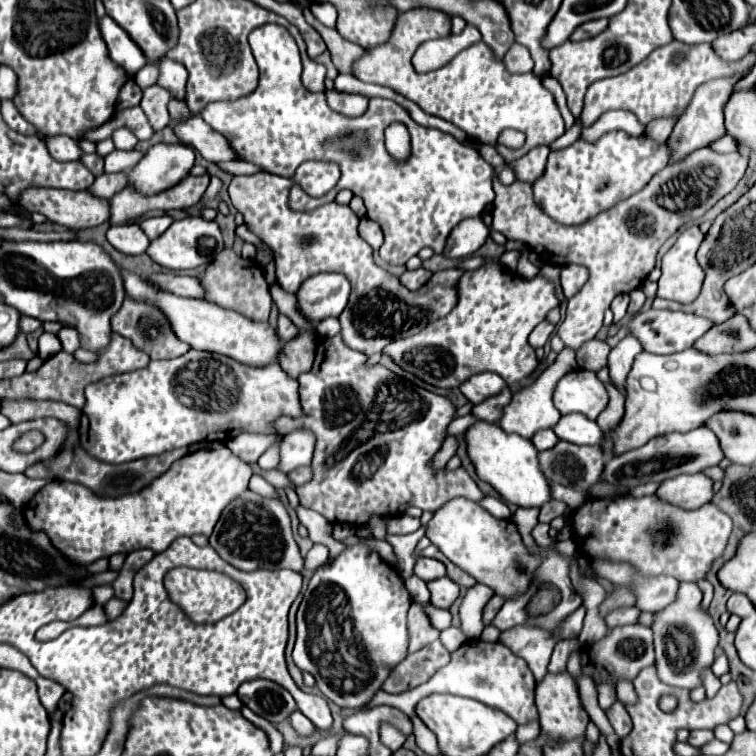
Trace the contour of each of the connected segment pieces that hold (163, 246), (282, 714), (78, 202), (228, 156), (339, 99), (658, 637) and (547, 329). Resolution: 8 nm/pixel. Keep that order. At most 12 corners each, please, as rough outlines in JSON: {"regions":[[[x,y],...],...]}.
{"regions":[[[176,220],[146,254],[162,268],[188,270],[224,250],[220,226]],[[248,680],[236,694],[272,724],[296,710],[290,692],[272,680]],[[32,188],[20,196],[66,228],[108,220],[108,200],[86,190]],[[200,116],[172,128],[208,162],[238,160],[230,142]],[[326,90],[332,110],[344,116],[362,116],[368,98]],[[682,582],[656,614],[660,680],[696,688],[718,650],[702,590]],[[548,320],[534,328],[530,346],[542,348],[550,340],[554,324]]]}

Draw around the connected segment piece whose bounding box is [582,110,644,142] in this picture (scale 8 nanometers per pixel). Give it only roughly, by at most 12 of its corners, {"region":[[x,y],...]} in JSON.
{"region":[[606,112],[582,130],[586,142],[596,142],[610,130],[644,134],[632,112]]}

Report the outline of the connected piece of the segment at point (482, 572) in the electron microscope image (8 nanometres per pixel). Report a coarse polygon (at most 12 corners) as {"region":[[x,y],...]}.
{"region":[[450,500],[426,536],[458,568],[508,598],[536,556],[512,520]]}

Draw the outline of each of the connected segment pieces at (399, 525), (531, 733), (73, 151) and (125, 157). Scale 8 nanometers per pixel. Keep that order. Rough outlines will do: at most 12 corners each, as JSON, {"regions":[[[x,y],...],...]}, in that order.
{"regions":[[[396,516],[390,534],[410,534],[420,528],[420,518]],[[540,724],[520,726],[516,740],[520,744],[536,740]],[[70,136],[46,138],[52,158],[74,162],[84,156]],[[114,150],[104,157],[104,172],[128,171],[143,153]]]}

